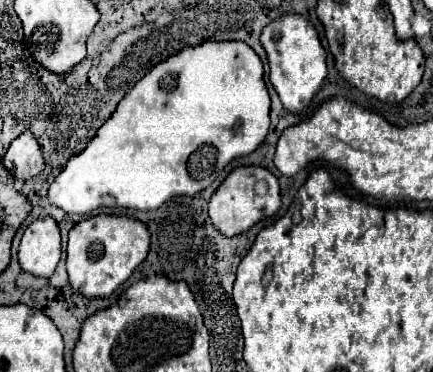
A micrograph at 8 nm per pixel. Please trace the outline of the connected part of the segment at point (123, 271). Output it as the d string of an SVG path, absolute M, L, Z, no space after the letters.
M106 214L82 220L68 234L66 270L72 290L86 298L108 298L144 262L148 244L150 234L138 220Z

